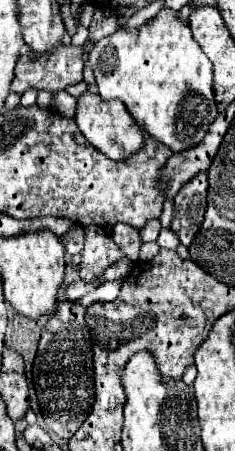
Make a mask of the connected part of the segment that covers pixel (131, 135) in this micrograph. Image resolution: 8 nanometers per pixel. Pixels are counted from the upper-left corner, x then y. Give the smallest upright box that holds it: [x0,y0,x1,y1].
[75,92,145,160]

